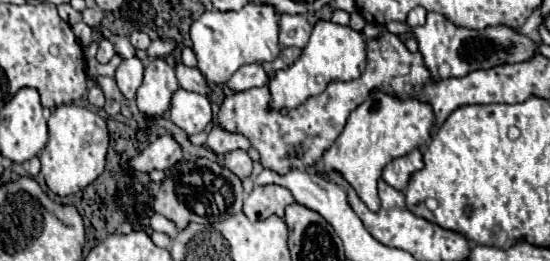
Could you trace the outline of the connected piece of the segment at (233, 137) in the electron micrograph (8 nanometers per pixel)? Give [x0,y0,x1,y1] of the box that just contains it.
[206,128,252,156]

